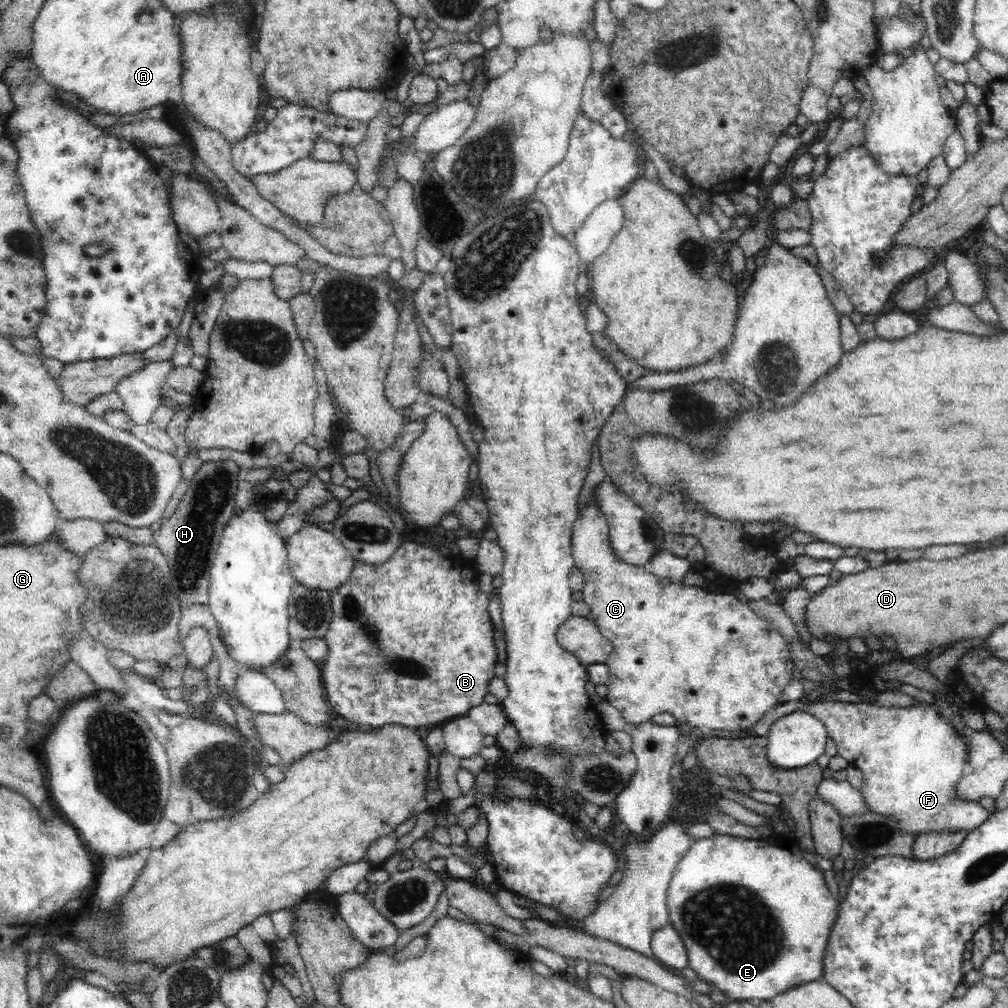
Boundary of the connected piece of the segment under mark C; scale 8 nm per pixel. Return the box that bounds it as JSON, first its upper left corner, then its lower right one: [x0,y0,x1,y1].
[571,501,795,732]

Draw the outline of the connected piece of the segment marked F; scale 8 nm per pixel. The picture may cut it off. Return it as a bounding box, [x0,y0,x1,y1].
[807,697,990,834]

